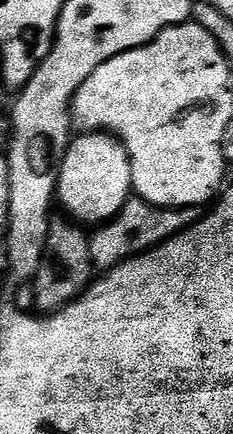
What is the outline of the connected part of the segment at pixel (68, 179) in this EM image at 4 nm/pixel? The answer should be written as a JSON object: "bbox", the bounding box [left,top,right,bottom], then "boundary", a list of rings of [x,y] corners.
{"bbox":[57,131,132,226],"boundary":[[[93,131],[86,135],[76,135],[67,148],[63,165],[59,168],[57,204],[80,225],[102,226],[122,210],[127,200],[132,199],[131,160],[114,136]]]}

